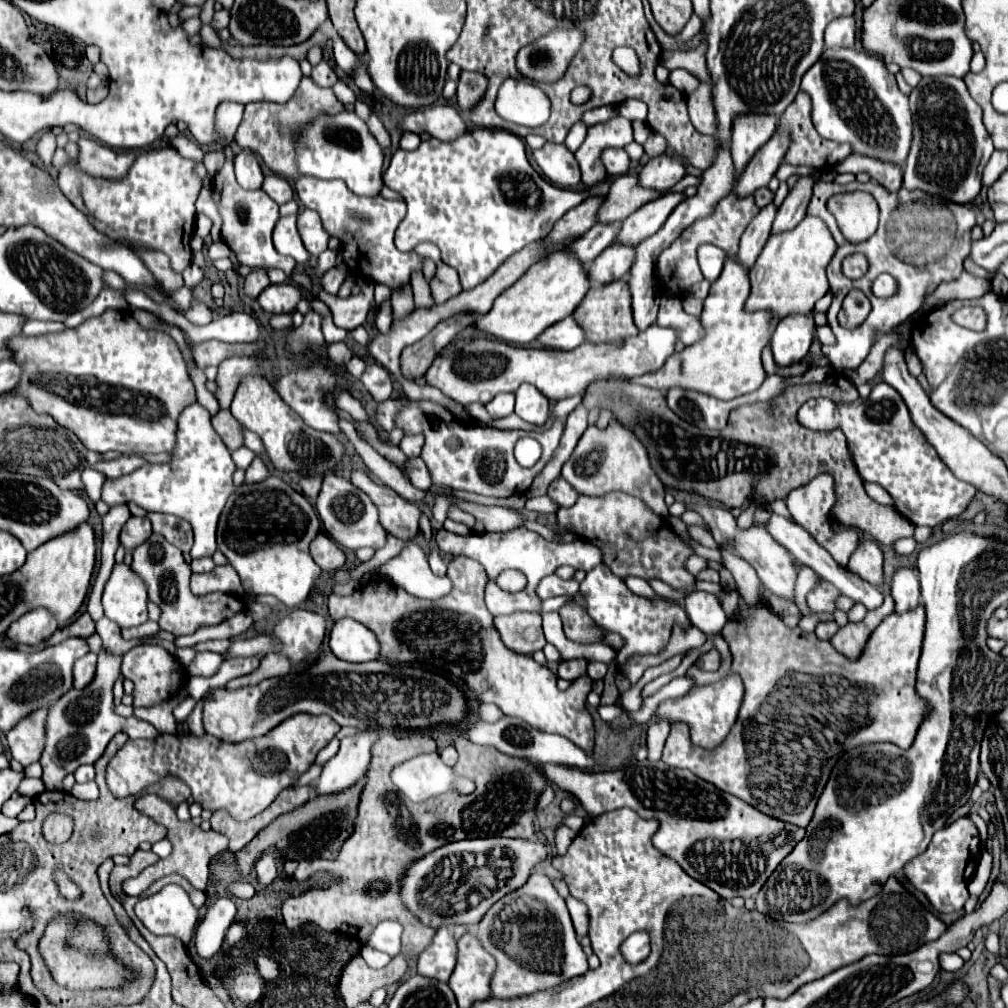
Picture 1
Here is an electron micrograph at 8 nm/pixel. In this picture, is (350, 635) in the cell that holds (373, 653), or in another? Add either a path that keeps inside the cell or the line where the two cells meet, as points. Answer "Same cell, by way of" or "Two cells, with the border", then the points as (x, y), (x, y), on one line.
Same cell, by way of (366, 655)

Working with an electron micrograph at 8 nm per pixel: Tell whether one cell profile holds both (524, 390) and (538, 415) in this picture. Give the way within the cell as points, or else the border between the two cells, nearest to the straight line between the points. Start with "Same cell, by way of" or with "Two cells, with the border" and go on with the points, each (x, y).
Same cell, by way of (536, 407), (537, 415)

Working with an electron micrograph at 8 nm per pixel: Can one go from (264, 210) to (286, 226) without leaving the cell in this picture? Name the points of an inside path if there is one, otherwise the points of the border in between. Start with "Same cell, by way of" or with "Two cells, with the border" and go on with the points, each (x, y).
Two cells, with the border (280, 216), (272, 232), (275, 249), (281, 255), (293, 257), (298, 263), (298, 267)

